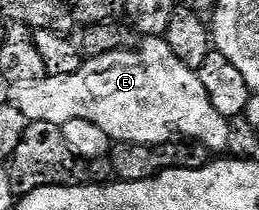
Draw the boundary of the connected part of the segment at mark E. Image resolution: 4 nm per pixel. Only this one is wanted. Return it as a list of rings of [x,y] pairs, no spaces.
[[[149,37],[136,49],[116,51],[103,57],[85,59],[78,71],[70,75],[49,75],[38,83],[16,88],[17,108],[28,117],[30,123],[60,123],[74,120],[91,121],[107,133],[113,143],[134,143],[135,145],[159,145],[174,141],[201,143],[210,153],[225,153],[233,139],[230,120],[218,113],[203,89],[198,72],[192,71],[179,57],[171,53],[164,38]]]

